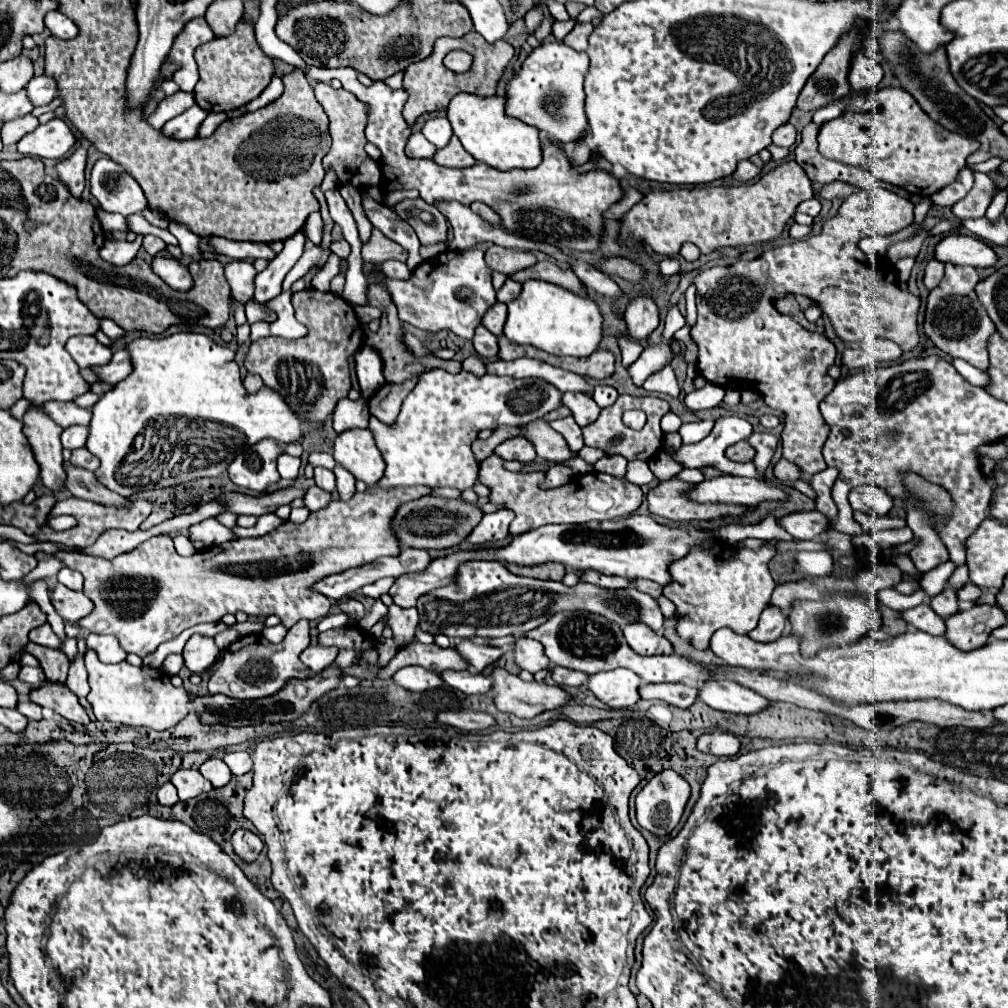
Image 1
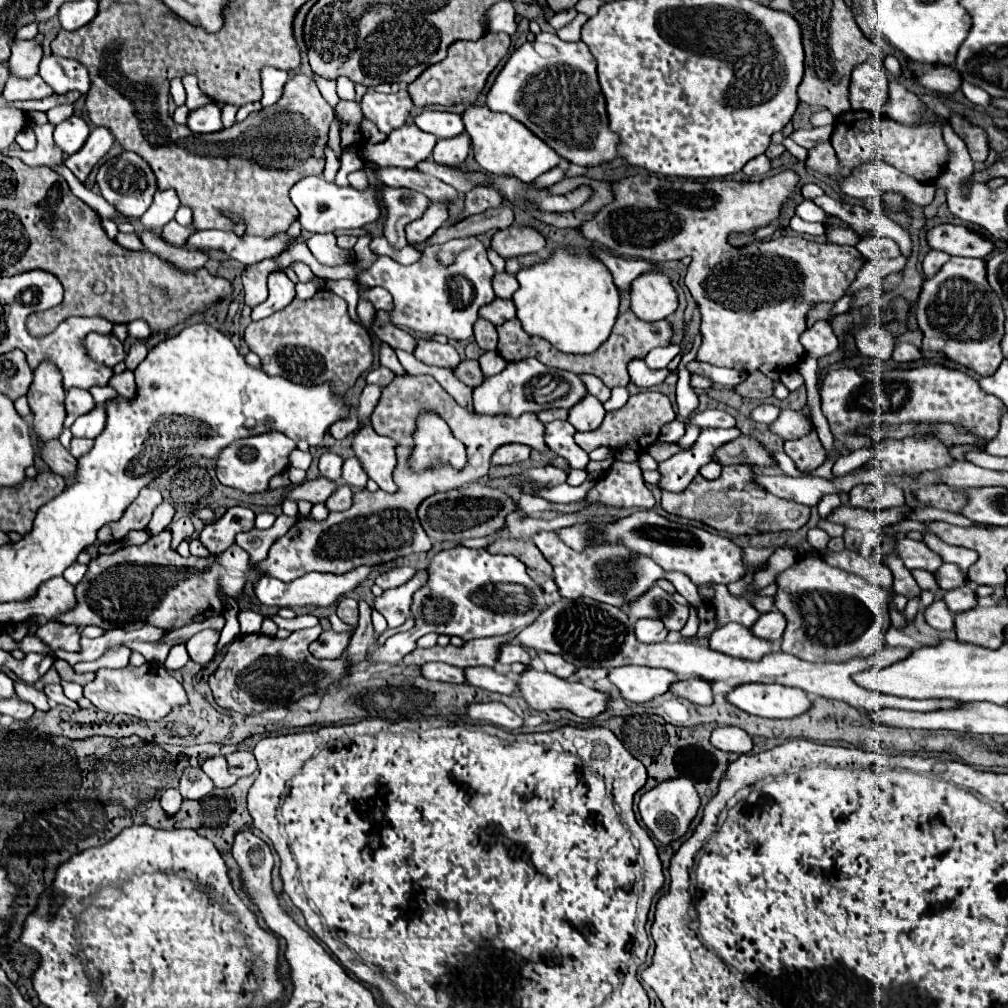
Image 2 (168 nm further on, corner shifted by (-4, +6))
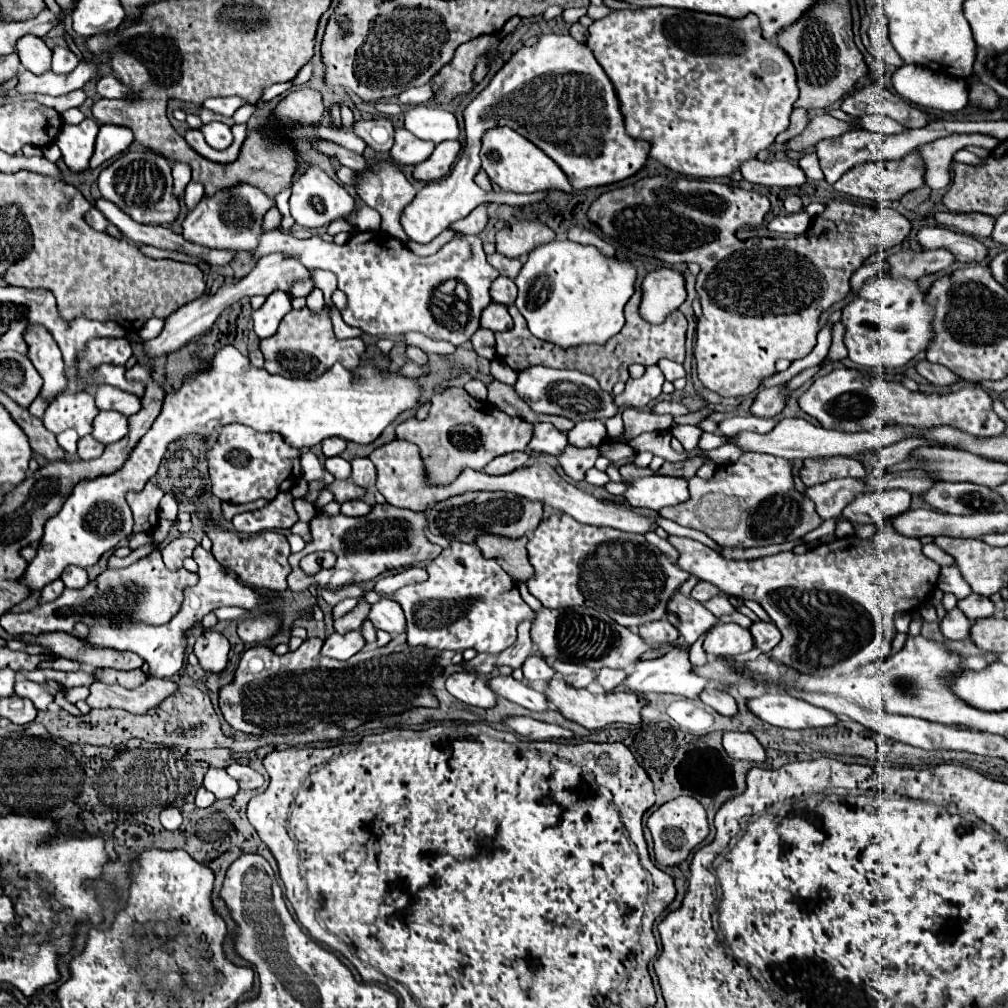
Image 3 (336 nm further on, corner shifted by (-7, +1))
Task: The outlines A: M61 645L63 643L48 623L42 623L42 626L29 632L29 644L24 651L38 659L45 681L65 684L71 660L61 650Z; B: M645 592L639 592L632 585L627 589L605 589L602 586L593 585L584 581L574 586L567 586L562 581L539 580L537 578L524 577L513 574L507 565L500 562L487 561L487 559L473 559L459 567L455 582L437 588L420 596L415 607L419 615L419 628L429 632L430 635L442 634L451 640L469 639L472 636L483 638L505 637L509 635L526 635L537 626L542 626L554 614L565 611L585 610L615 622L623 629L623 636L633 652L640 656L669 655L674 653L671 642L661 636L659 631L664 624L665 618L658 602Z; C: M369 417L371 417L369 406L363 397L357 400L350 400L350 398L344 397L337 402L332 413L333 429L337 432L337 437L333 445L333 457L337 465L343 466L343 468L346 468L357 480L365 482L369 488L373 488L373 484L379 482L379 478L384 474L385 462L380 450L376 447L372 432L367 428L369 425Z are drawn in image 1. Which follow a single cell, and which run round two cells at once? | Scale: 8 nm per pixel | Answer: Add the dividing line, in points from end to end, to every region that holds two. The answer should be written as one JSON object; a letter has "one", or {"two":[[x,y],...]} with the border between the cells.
{"A":{"two":[[29,641],[31,640],[49,648],[60,649]]},"B":{"two":[[622,628],[626,624],[635,621],[644,623],[658,633]]},"C":{"two":[[366,427],[350,428],[337,434]]}}

